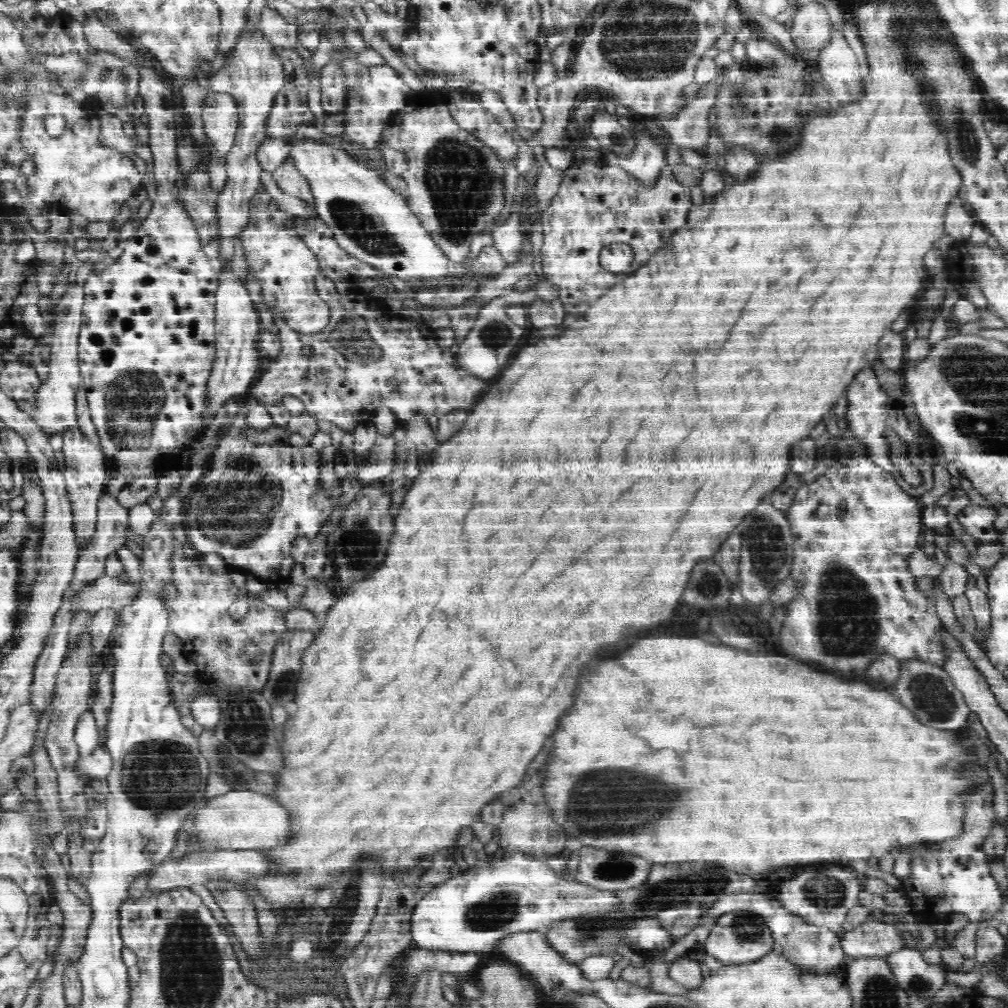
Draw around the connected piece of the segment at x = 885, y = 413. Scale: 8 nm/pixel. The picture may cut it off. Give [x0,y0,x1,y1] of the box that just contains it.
[846,364,935,497]

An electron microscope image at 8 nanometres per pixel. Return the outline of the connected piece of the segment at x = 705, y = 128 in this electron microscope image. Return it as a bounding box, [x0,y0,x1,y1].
[661,78,723,154]

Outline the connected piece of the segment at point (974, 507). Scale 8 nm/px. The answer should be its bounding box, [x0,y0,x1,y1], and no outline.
[957,501,1002,542]

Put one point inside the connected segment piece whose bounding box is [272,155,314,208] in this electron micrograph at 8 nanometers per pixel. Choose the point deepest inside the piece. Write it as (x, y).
(290, 180)

